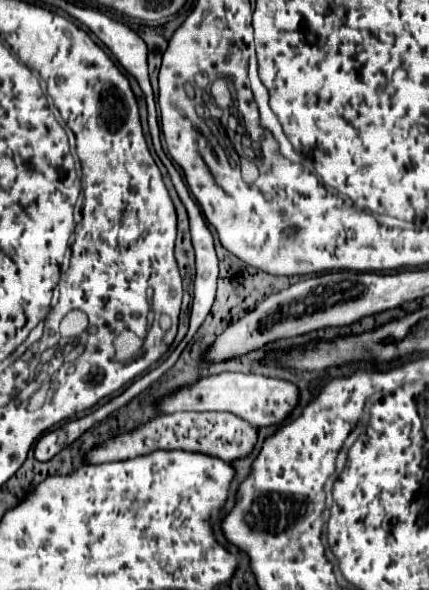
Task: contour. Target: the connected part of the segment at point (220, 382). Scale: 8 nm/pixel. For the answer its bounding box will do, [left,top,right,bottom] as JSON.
[158,372,298,428]

